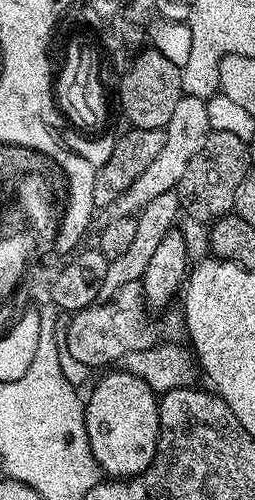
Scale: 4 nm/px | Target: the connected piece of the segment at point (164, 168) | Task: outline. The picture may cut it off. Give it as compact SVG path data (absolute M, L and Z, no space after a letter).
M186 94L179 99L177 107L173 110L173 118L169 118L165 129L165 146L161 150L161 154L157 154L157 158L153 158L149 170L142 172L141 176L137 178L137 182L133 182L133 186L129 186L129 190L125 190L125 194L121 194L121 198L115 200L114 215L135 216L145 205L153 202L153 198L157 198L157 194L165 194L177 188L185 166L189 164L191 158L199 153L203 143L206 142L208 133L211 132L206 104L206 100Z

